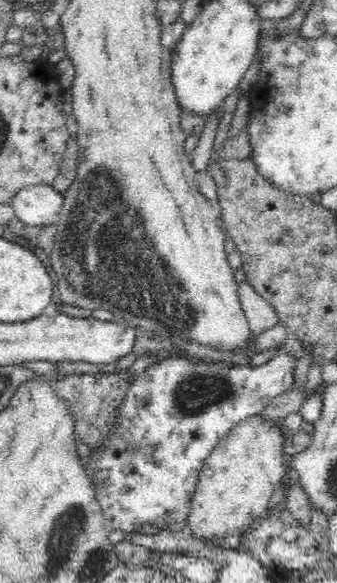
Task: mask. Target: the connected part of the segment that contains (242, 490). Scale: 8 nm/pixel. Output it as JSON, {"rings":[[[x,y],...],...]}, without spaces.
{"rings":[[[254,415],[240,421],[236,427],[230,429],[226,437],[218,442],[218,445],[205,459],[190,500],[188,525],[185,530],[198,540],[202,538],[206,542],[214,542],[251,527],[269,509],[268,503],[270,503],[270,497],[272,499],[274,489],[280,484],[285,472],[290,470],[286,469],[284,465],[289,462],[291,452],[284,451],[290,451],[289,440],[283,435],[279,423],[274,423],[261,415]]]}

